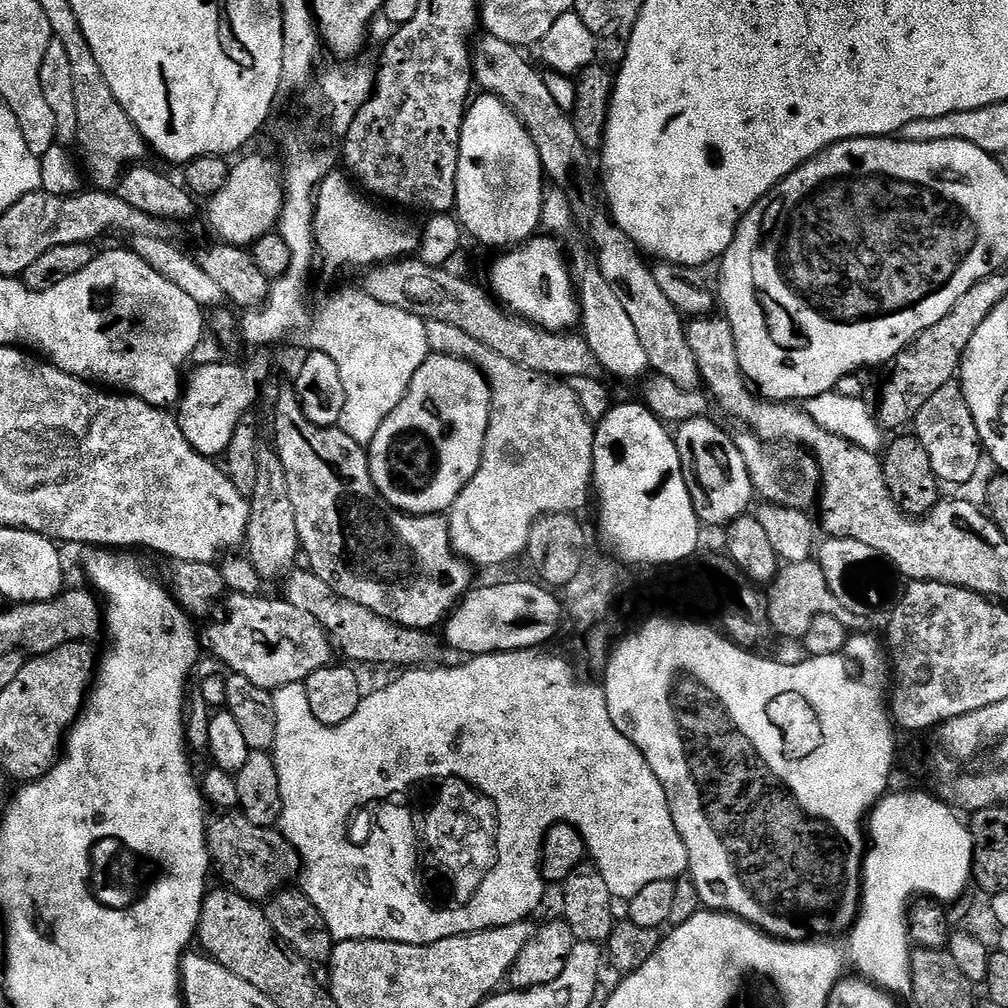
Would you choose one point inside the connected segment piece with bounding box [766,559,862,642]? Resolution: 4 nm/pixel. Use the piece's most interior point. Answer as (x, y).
(799, 593)

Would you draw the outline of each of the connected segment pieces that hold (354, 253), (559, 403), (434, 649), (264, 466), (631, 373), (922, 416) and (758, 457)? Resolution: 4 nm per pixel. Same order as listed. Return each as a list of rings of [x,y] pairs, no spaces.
[[[343,171],[341,172],[329,172],[317,188],[314,198],[316,210],[313,232],[319,259],[322,258],[330,270],[367,270],[377,264],[386,264],[390,260],[411,257],[421,247],[421,233],[417,230],[415,232],[406,221],[375,208],[367,195],[359,196],[356,193],[357,185]]]
[[[427,321],[426,342],[429,353],[472,361],[487,378],[492,391],[490,422],[480,465],[474,478],[470,478],[447,513],[448,533],[452,539],[453,552],[463,556],[469,564],[504,564],[527,549],[530,530],[540,517],[552,512],[576,514],[587,502],[588,492],[590,496],[594,488],[592,467],[596,430],[593,421],[586,418],[574,390],[563,379],[514,366],[514,362],[490,350],[490,346],[482,346],[482,342],[477,342],[475,338],[470,338],[470,334],[446,322]]]
[[[296,570],[287,577],[288,585],[282,592],[283,599],[290,602],[290,606],[298,606],[298,610],[306,610],[306,614],[311,614],[313,618],[318,618],[318,622],[328,631],[329,637],[337,649],[340,648],[349,656],[351,663],[356,666],[360,664],[393,664],[394,667],[400,668],[396,670],[411,670],[421,666],[432,666],[437,663],[436,660],[440,656],[440,648],[442,644],[439,639],[432,637],[431,631],[422,628],[407,628],[401,624],[390,622],[386,618],[382,618],[378,614],[374,614],[374,610],[366,610],[366,606],[358,606],[358,602],[350,602],[350,598],[339,596],[334,590],[330,590],[330,586],[326,586],[326,582],[322,582],[322,578],[318,578],[311,570]]]
[[[264,446],[260,449],[258,483],[252,491],[248,509],[250,518],[246,533],[246,555],[252,563],[252,568],[258,570],[260,579],[264,582],[291,573],[297,567],[296,559],[301,559],[302,556],[298,538],[298,518],[294,515],[294,501],[290,498],[290,482],[286,482],[280,455],[271,447]]]
[[[576,252],[570,256],[570,271],[580,306],[579,327],[584,340],[594,350],[594,358],[598,358],[601,369],[620,380],[643,381],[649,375],[650,369],[646,358],[646,349],[634,331],[630,318],[622,302],[610,290],[610,282],[602,278],[602,270],[596,264],[595,255],[589,252]]]
[[[959,383],[942,386],[942,390],[937,390],[930,402],[926,402],[922,410],[918,410],[914,421],[914,435],[926,449],[930,466],[934,466],[934,474],[941,485],[959,486],[970,481],[978,467],[982,445],[978,426],[974,426],[974,414],[970,414],[970,406]]]
[[[740,430],[740,433],[735,433],[734,439],[738,450],[742,454],[742,462],[746,462],[748,467],[752,491],[761,501],[801,510],[811,509],[811,504],[813,507],[817,503],[822,491],[822,473],[820,463],[816,461],[815,456],[808,449],[801,448],[799,444],[786,444],[781,448],[766,444],[763,440],[758,439],[753,432],[747,430]]]

